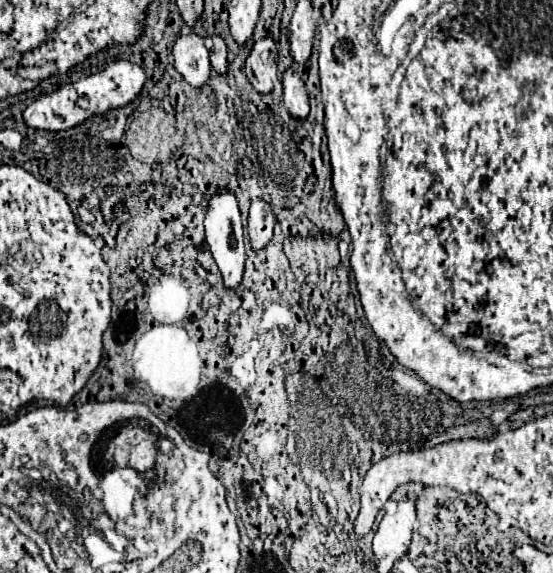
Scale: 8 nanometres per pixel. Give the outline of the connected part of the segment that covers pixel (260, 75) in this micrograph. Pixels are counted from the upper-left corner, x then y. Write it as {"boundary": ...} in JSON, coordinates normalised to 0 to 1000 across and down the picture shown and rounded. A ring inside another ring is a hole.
{"boundary":[[[479,65],[458,79],[443,106],[443,124],[461,159],[476,166],[494,159],[494,148],[501,141],[501,82],[494,68]]]}

